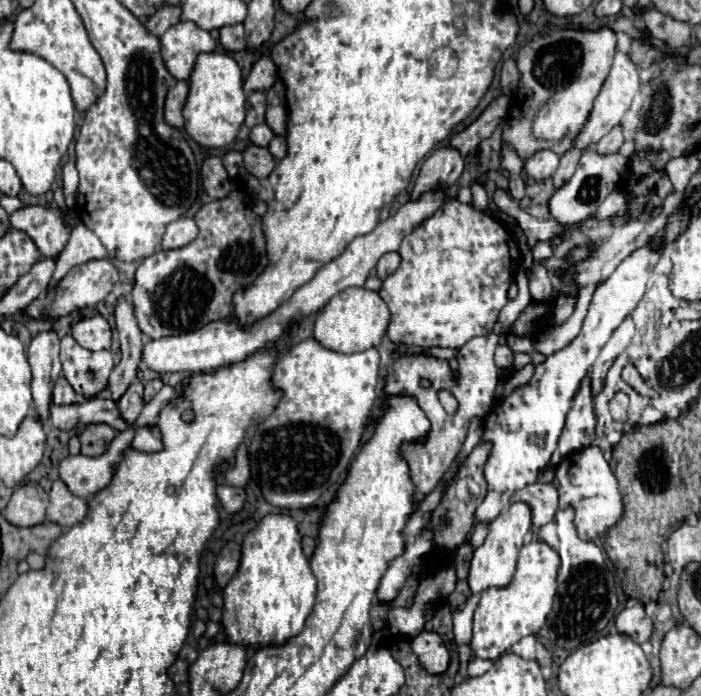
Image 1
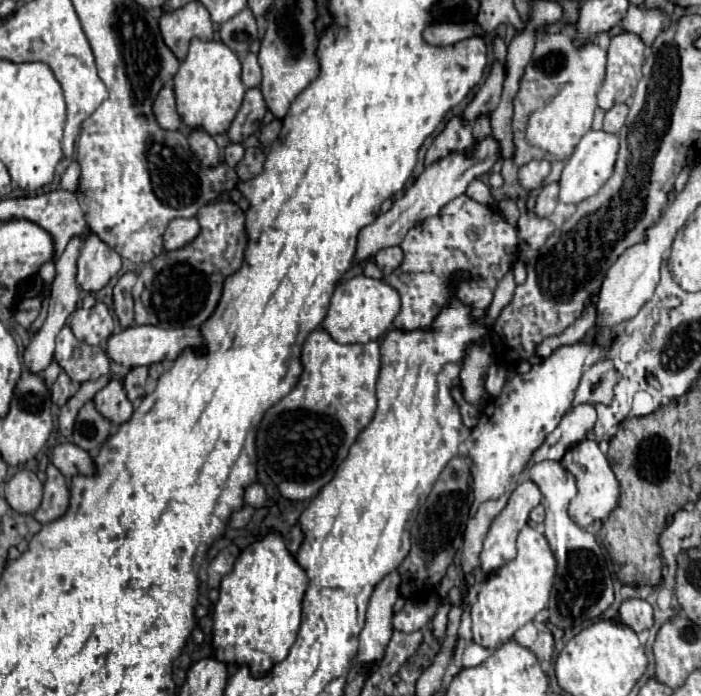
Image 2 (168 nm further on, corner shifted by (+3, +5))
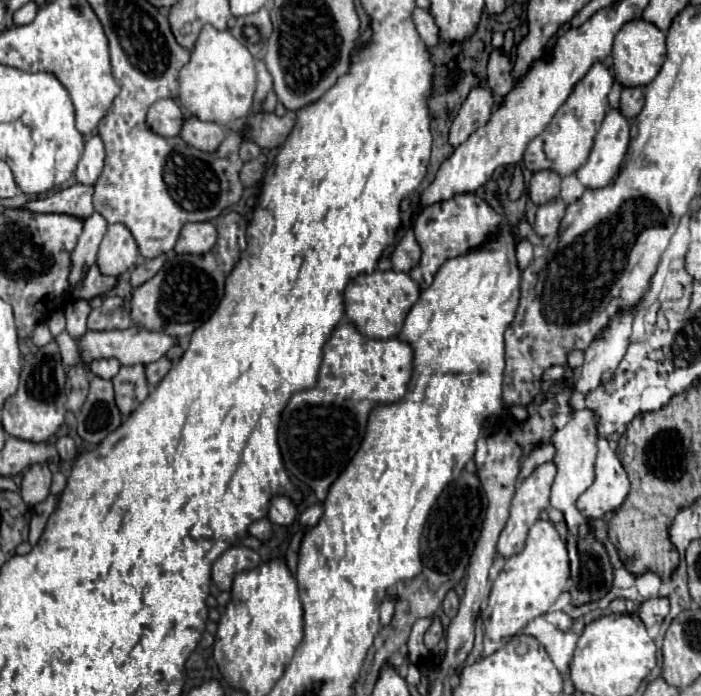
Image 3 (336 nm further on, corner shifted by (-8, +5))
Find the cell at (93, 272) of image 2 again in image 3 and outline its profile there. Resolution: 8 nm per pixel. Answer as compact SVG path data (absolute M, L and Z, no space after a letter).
M114 223L108 227L100 249L98 249L98 267L104 275L122 275L136 265L136 241L130 229L122 223Z

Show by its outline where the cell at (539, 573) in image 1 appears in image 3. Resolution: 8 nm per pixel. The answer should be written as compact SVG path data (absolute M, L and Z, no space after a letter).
M536 521L526 537L526 545L520 553L506 559L506 565L492 585L490 599L482 611L484 633L492 641L500 641L518 633L528 621L544 615L558 595L564 591L570 577L570 565L566 543L560 539L552 521Z

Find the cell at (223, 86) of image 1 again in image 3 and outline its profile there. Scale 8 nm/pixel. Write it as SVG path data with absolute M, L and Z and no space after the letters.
M204 25L190 53L188 65L180 71L180 103L200 121L226 125L234 119L244 119L252 107L256 89L256 69L252 53L230 33Z

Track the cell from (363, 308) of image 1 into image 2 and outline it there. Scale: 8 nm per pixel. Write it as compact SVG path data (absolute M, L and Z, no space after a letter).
M357 275L335 287L329 311L321 323L321 329L325 329L337 343L377 341L393 325L393 319L399 313L399 307L401 307L401 301L393 287L389 287L385 281Z

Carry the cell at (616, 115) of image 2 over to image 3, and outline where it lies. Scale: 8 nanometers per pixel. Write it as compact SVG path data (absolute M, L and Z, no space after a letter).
M624 87L622 97L620 97L620 111L624 117L632 119L642 111L644 105L644 91L642 87Z

